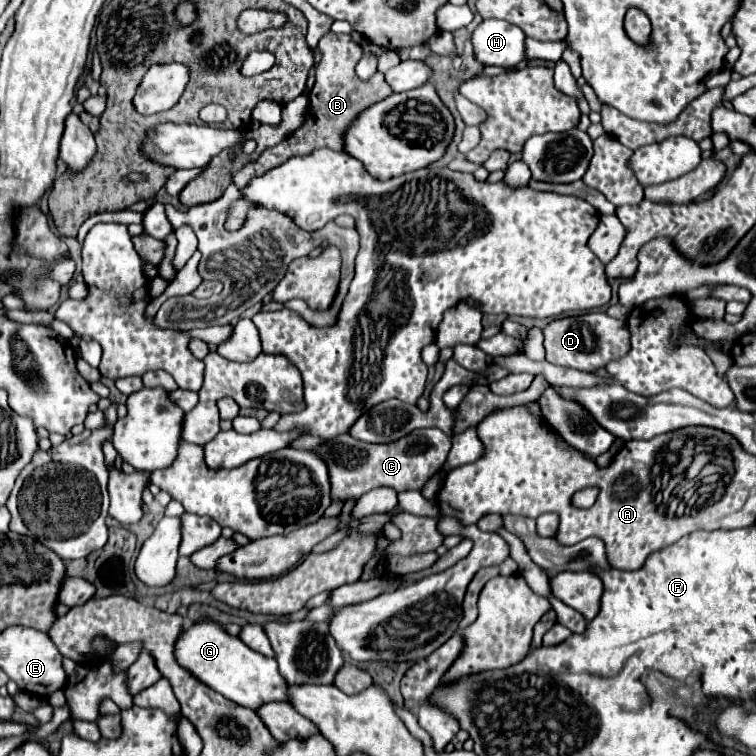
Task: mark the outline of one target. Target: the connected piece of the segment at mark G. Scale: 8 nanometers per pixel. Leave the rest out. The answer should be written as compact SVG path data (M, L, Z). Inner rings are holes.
M197 621L185 629L177 641L175 657L179 665L189 669L199 681L209 685L223 697L257 711L271 701L289 701L289 683L277 669L273 657L265 657L243 645L239 637L231 637L221 625L213 621Z

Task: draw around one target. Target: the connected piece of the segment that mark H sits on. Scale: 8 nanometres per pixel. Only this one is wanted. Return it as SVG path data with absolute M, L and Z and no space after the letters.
M483 19L473 33L475 57L483 65L513 67L525 59L527 35L517 27L501 19Z

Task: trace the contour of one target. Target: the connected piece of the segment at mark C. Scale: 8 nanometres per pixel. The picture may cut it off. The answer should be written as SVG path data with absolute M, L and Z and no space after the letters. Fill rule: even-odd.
M415 429L407 437L393 443L365 443L343 433L335 439L323 441L315 453L327 463L331 481L331 499L349 501L359 499L363 493L377 487L391 487L397 493L409 489L423 489L425 481L433 477L447 461L451 449L451 439L441 433L441 429Z

